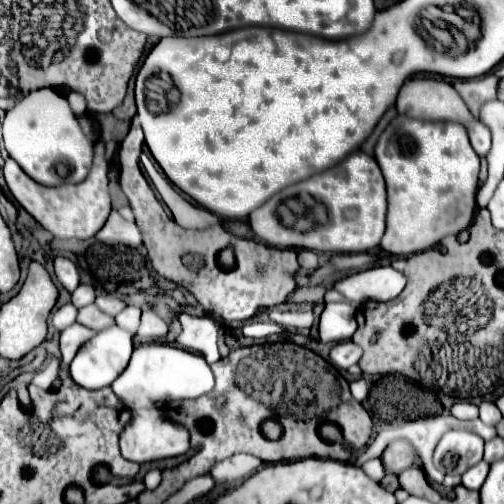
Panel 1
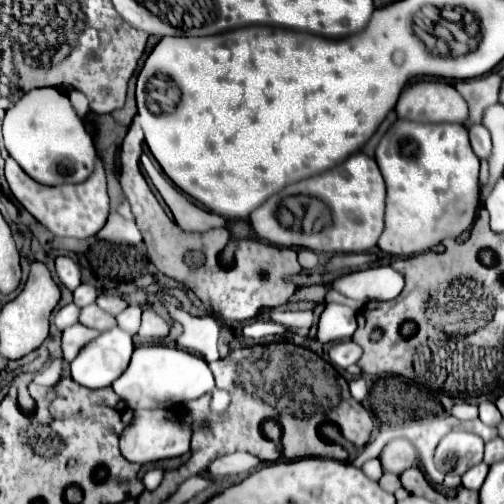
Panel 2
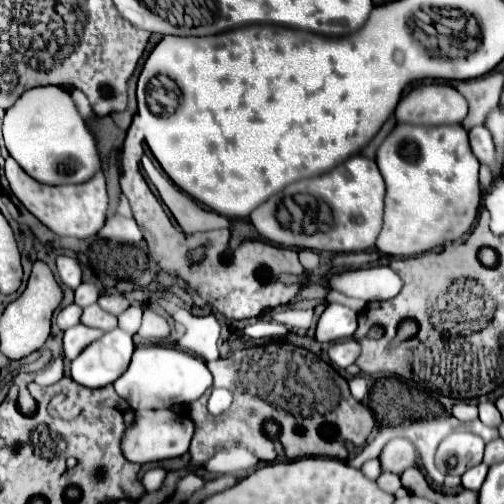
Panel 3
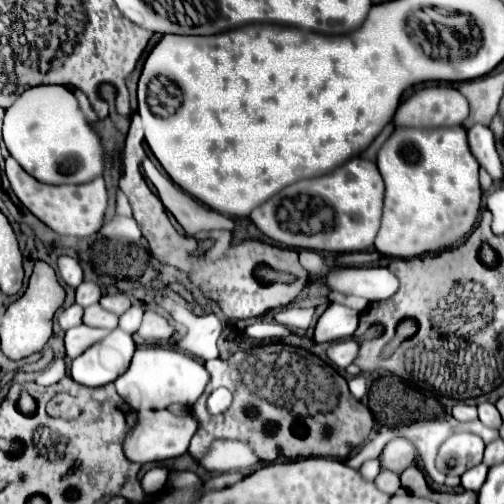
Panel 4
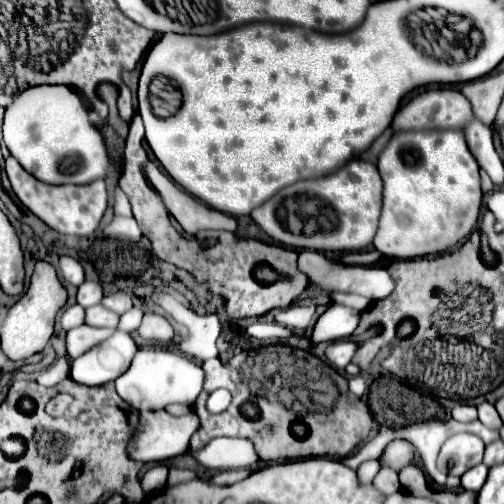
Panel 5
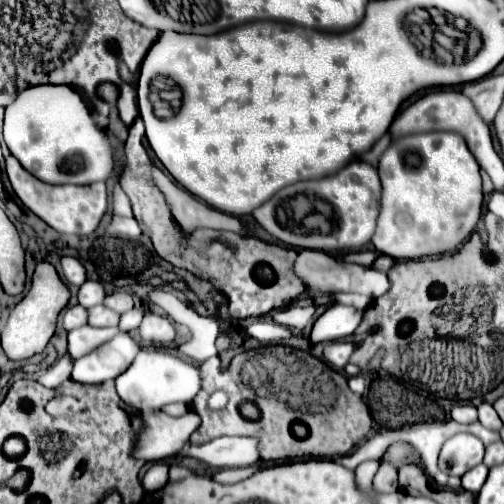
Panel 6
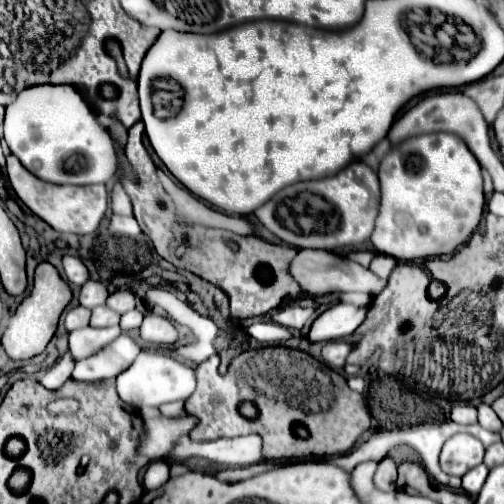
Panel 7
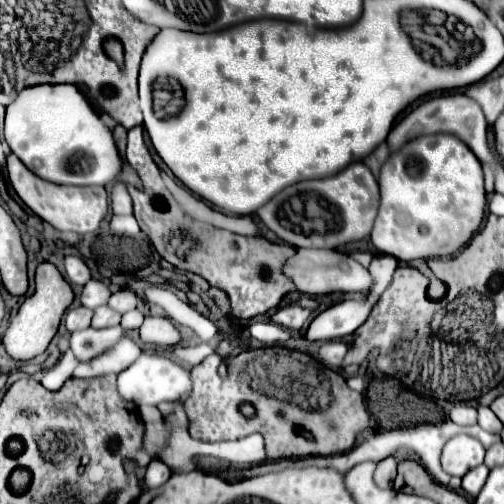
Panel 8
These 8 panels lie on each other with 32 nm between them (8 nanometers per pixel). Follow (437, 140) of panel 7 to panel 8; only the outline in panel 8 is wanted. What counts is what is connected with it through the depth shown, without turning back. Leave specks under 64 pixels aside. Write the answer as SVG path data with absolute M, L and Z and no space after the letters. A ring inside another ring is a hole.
M428 134L406 142L380 168L380 210L372 230L378 252L402 262L452 256L478 230L484 208L482 164L468 146L452 134Z

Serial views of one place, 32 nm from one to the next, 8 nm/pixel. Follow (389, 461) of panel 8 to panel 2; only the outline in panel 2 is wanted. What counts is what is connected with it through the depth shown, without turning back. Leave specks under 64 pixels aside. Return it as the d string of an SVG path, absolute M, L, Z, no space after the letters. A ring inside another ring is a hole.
M384 474L384 476L378 480L378 484L380 484L386 492L396 492L396 490L400 488L400 480L398 480L396 474Z

